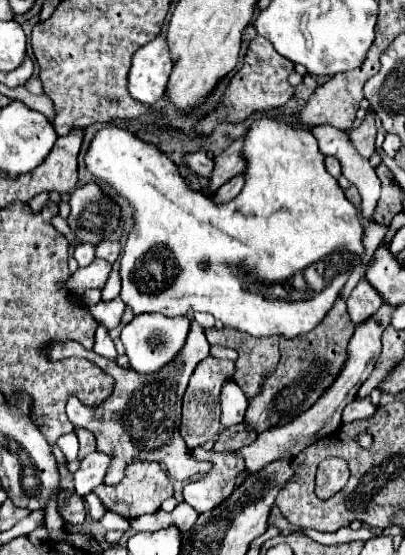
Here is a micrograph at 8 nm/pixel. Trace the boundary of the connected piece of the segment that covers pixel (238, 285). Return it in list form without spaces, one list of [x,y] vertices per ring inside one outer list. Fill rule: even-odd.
[[[265,116],[247,128],[241,154],[247,162],[243,170],[243,192],[227,204],[215,204],[203,192],[193,192],[177,172],[177,166],[155,146],[141,142],[117,126],[105,126],[95,134],[85,154],[87,170],[123,194],[133,204],[137,216],[121,254],[119,292],[119,298],[135,314],[159,312],[163,316],[187,316],[209,312],[225,326],[251,336],[283,334],[295,338],[297,334],[313,330],[333,306],[353,266],[361,262],[363,226],[357,218],[357,208],[345,198],[337,180],[325,170],[315,136],[309,128]],[[333,254],[337,272],[333,272],[333,280],[311,300],[277,300],[259,292],[259,288],[285,282],[293,274]],[[245,272],[249,278],[243,276]]]

